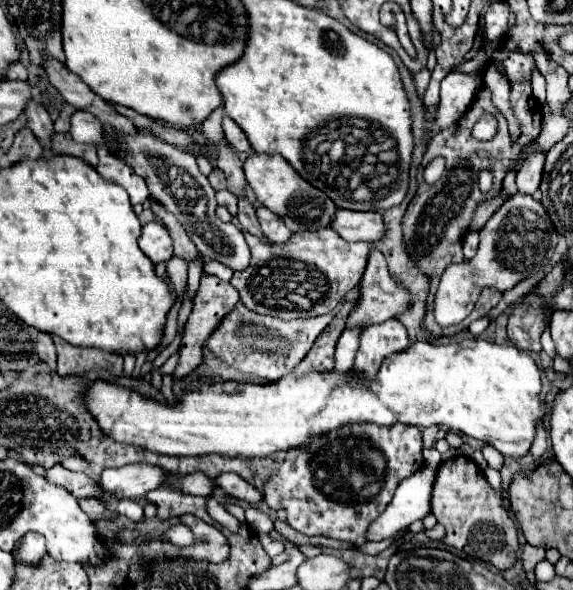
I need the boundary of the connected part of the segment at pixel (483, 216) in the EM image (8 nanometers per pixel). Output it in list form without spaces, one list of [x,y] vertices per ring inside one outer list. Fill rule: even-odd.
[[[501,189],[497,197],[489,199],[489,203],[481,203],[481,207],[477,207],[477,215],[473,215],[473,223],[469,225],[469,231],[479,231],[489,221],[493,211],[497,211],[497,207],[501,207],[505,197],[509,197],[509,193],[505,189]]]

